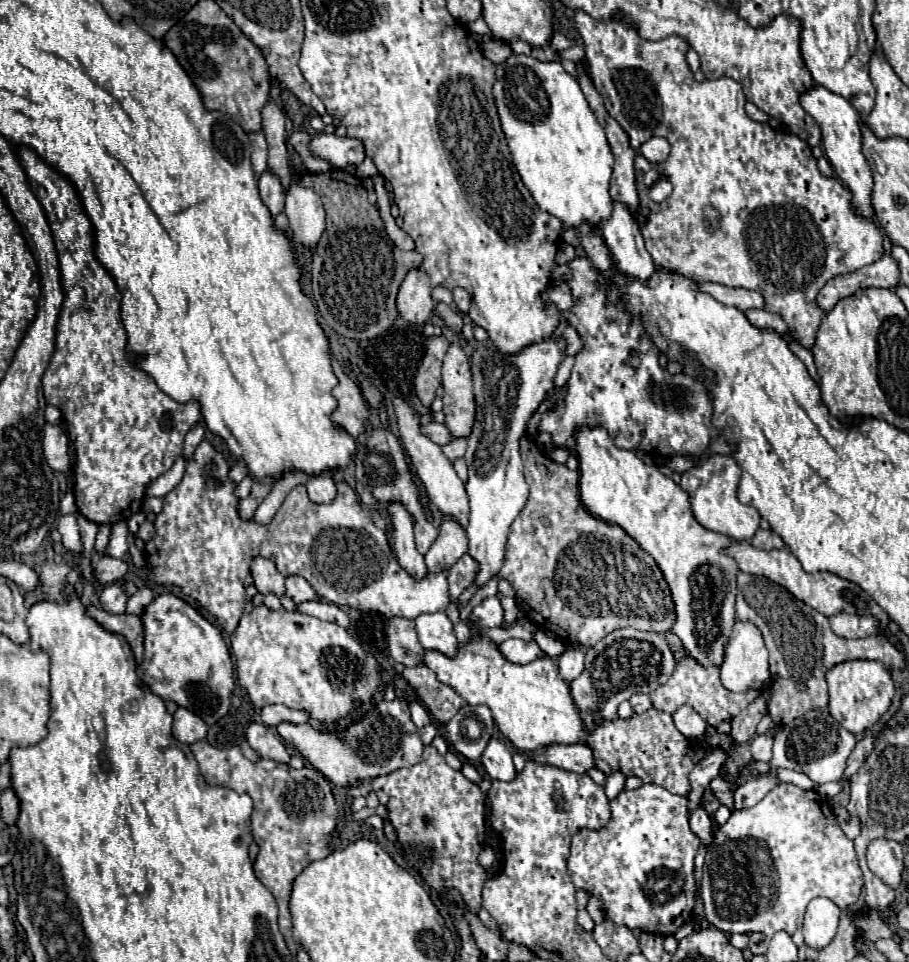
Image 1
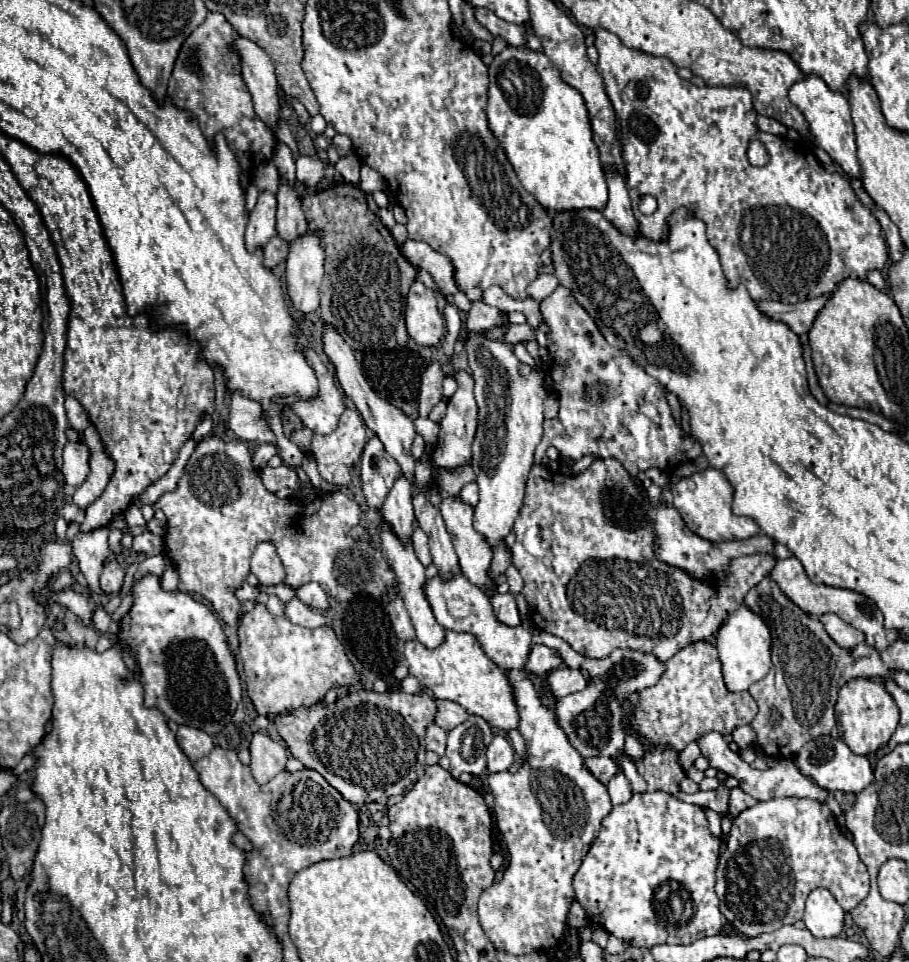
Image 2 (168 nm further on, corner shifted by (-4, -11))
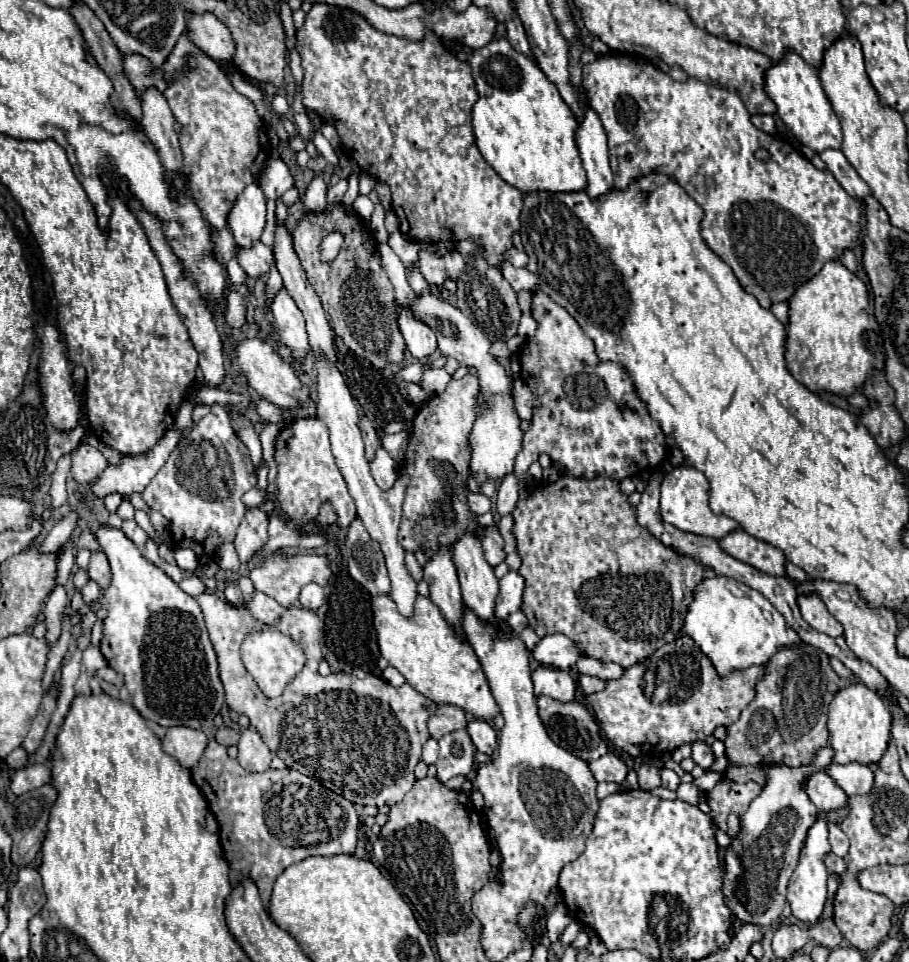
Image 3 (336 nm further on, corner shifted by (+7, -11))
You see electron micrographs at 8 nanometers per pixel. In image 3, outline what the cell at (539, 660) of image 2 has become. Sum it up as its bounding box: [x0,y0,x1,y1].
[534,634,582,670]

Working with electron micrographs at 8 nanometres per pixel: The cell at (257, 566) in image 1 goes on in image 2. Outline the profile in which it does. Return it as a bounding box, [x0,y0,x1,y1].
[251,542,285,586]

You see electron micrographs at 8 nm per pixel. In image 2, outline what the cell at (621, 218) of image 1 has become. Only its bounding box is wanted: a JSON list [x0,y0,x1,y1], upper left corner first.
[603,170,639,238]

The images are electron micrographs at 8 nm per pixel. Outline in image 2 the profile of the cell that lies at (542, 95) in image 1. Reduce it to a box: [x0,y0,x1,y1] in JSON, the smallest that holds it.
[489,46,607,212]

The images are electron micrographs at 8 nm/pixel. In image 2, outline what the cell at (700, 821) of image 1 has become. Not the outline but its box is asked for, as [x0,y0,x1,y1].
[677,772,729,818]

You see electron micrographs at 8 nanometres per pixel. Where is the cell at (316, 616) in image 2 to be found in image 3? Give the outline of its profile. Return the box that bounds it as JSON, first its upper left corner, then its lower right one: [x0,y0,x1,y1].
[244,590,284,624]

